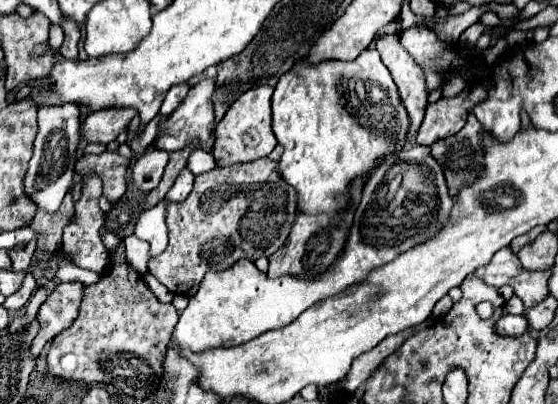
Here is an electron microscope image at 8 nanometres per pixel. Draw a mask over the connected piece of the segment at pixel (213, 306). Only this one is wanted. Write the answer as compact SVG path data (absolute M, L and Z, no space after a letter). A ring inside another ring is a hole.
M413 145L403 149L401 153L385 159L381 167L377 167L377 171L371 175L369 183L365 183L363 199L355 211L355 221L349 231L345 249L333 267L329 267L329 271L313 281L291 275L269 279L247 259L237 261L225 271L209 271L203 277L199 291L189 299L189 305L181 313L173 337L181 349L199 353L215 347L235 347L251 341L253 337L259 337L265 331L285 327L295 321L307 307L347 289L353 283L363 281L373 267L381 267L393 261L401 251L407 251L409 247L433 237L441 227L449 223L451 207L453 201L447 193L443 169L431 157L429 147ZM401 161L407 163L401 181L407 197L401 201L401 205L397 205L399 201L393 199L391 191L395 189L395 163Z

